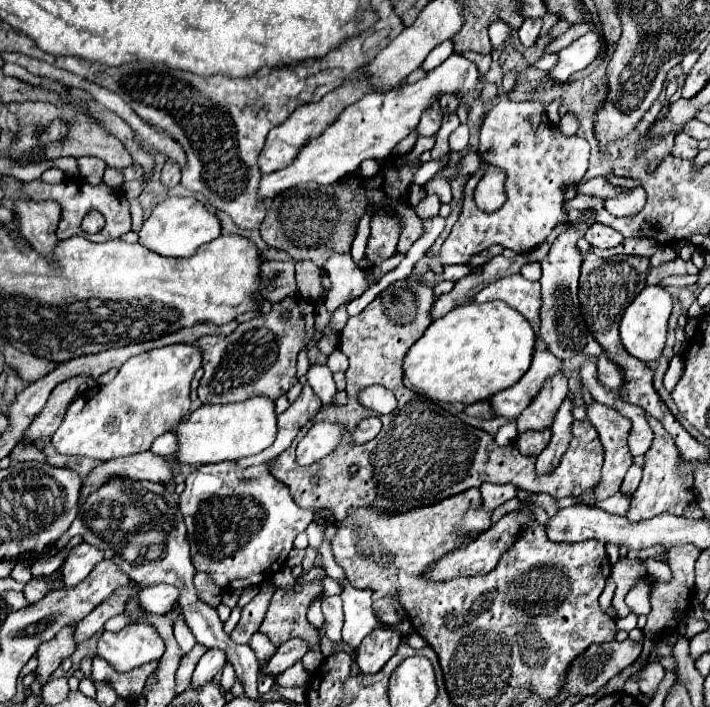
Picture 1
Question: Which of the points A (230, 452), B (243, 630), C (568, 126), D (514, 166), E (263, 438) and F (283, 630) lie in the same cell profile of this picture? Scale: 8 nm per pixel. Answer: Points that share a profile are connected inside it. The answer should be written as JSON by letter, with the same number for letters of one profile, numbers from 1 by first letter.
{"A":1,"B":2,"C":3,"D":4,"E":1,"F":5}

